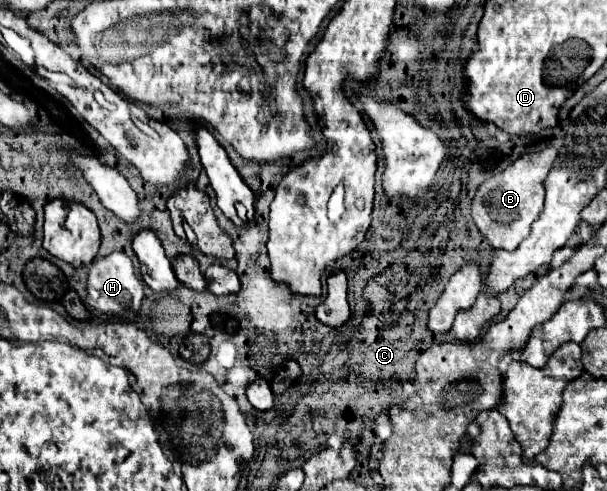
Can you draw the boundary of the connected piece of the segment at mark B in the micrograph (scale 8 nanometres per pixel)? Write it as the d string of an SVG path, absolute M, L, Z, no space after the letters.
M549 147L539 153L521 155L503 173L487 179L477 189L471 205L471 215L479 231L489 239L495 249L515 251L517 245L529 235L529 227L539 217L545 201L545 179L557 159L557 149Z

